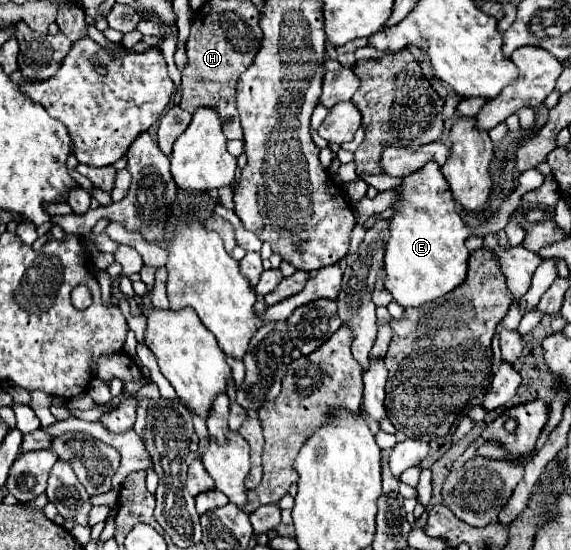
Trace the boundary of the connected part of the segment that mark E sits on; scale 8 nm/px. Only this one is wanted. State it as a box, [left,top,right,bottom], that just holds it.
[384,161,470,307]

